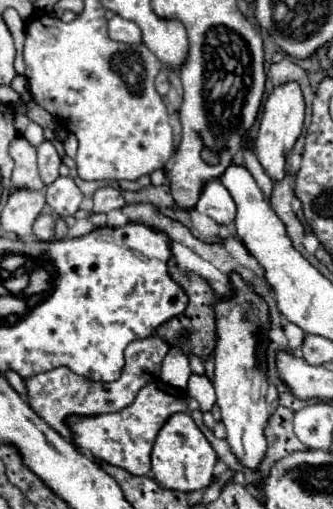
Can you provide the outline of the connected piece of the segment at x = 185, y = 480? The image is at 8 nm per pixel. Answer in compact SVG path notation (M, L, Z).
M175 413L167 419L163 429L159 431L153 453L151 453L151 471L153 479L163 487L163 489L173 489L173 491L201 491L209 487L213 481L213 467L217 463L217 455L211 447L211 443L203 437L199 427L193 423L189 413Z

